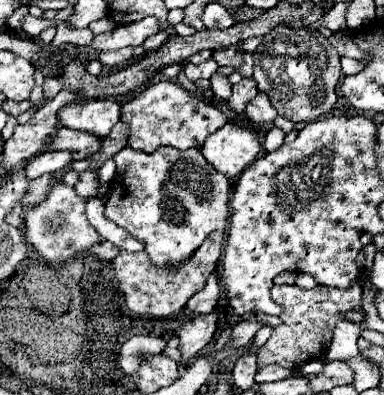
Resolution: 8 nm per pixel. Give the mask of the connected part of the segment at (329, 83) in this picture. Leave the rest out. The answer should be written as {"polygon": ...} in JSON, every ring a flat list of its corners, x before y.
{"polygon":[[276,27,254,51,254,79,258,91,270,97,280,117,292,123,318,121,332,111,338,99,336,83,340,79,340,55,334,43,320,31]]}

